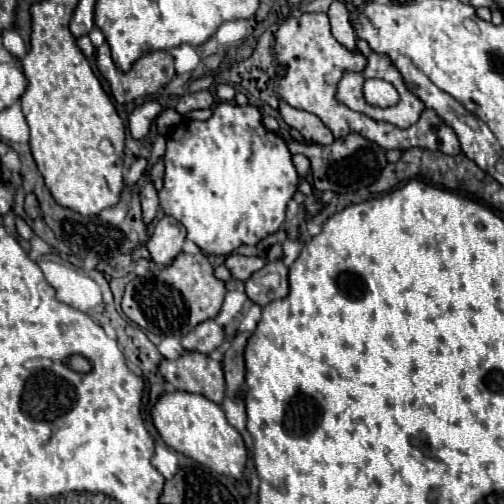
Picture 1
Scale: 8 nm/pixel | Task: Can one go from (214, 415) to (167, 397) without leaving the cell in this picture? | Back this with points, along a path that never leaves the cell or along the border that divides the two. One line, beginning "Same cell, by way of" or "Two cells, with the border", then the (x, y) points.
Same cell, by way of (206, 406)

